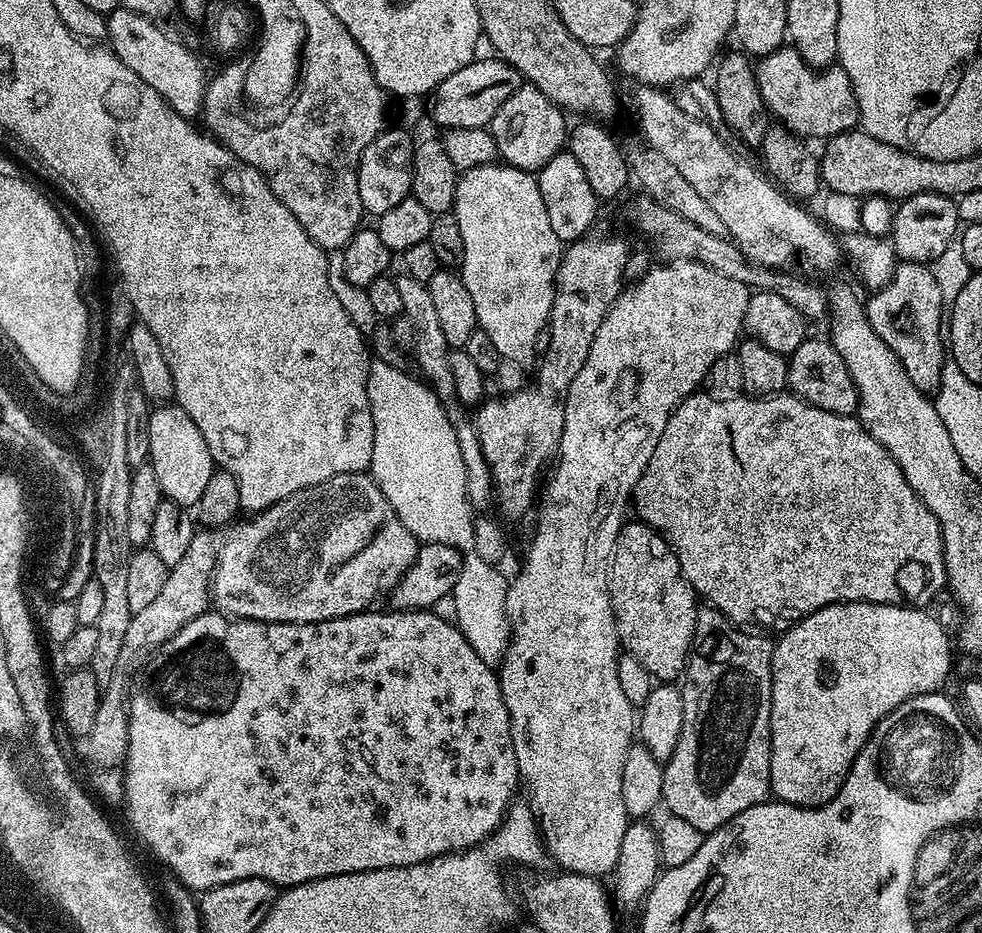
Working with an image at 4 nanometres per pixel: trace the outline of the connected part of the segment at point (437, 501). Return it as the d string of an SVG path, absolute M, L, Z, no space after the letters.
M379 362L373 363L368 369L368 404L372 408L376 427L370 475L404 524L468 524L470 505L466 470L459 456L454 421L432 388L423 379L415 376L415 380L406 373L404 368L393 368L391 364Z

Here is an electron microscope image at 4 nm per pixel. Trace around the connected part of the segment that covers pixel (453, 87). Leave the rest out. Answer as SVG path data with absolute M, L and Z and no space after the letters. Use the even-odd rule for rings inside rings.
M477 58L471 64L462 66L462 70L450 74L446 82L442 82L436 88L430 100L430 116L441 124L441 129L450 128L488 128L491 125L494 114L498 114L498 106L514 94L522 83L522 77L518 70L499 58L483 60Z

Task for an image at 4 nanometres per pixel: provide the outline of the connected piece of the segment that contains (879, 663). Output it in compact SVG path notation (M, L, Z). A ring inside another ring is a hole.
M831 604L825 608L818 609L817 612L810 612L808 615L803 616L800 621L792 625L791 628L787 629L783 633L784 636L779 641L775 641L774 647L772 649L772 757L770 758L770 774L772 775L772 796L775 797L777 801L783 802L785 804L793 804L799 808L818 808L825 804L828 804L832 799L838 794L838 790L844 784L844 779L848 777L848 771L852 769L852 763L856 760L856 755L862 750L862 746L866 741L868 741L868 735L873 732L876 728L876 723L883 718L883 716L888 716L892 711L898 707L899 704L905 704L910 698L915 696L926 696L935 693L936 688L940 688L944 684L944 679L948 676L948 671L952 668L952 648L948 645L948 636L944 633L944 628L935 620L932 616L927 616L927 611L921 610L916 606L905 606L902 604Z

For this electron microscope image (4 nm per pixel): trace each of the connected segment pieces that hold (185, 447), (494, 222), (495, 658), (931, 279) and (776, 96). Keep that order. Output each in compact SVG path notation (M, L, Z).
M175 403L153 407L150 411L150 454L148 459L158 478L161 493L171 503L181 506L199 505L214 471L214 461L202 430L194 426L194 418Z
M493 162L474 166L459 173L452 211L458 218L458 230L462 230L464 247L458 274L463 278L466 290L470 290L479 331L487 334L494 346L498 346L501 360L528 366L532 359L532 363L537 359L536 339L540 332L545 331L552 312L556 275L562 259L562 241L550 227L539 179L533 173L515 168L513 164Z
M473 554L464 556L464 565L458 574L458 582L452 588L454 607L458 614L454 621L460 633L470 642L474 654L482 658L482 662L496 666L503 661L508 651L510 633L504 603L508 593L509 581L504 580L499 567L487 564Z
M901 261L891 282L871 296L865 303L865 312L874 332L895 352L910 382L924 395L935 395L946 359L939 330L944 323L946 305L933 269L929 265Z
M782 46L770 54L759 57L755 61L754 67L758 90L762 94L762 102L775 119L776 116L780 119L777 121L783 127L787 128L789 132L796 133L798 137L824 136L823 138L831 138L843 132L851 132L859 125L860 111L858 102L854 98L854 86L850 86L850 78L844 68L839 66L811 68L802 58L802 54L798 54L798 50L791 46Z

